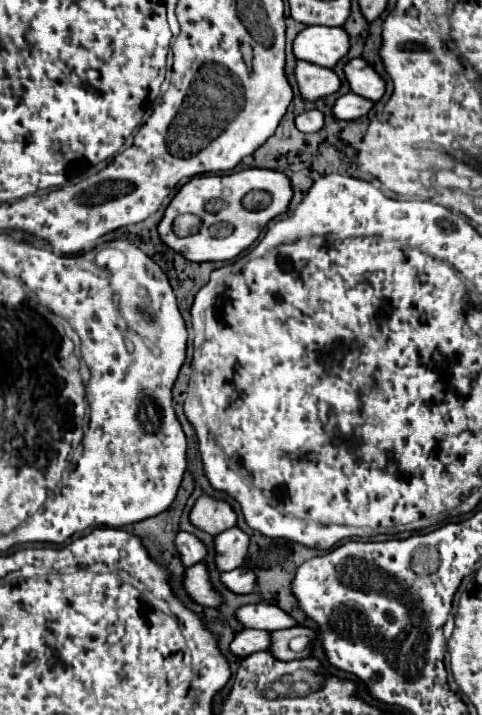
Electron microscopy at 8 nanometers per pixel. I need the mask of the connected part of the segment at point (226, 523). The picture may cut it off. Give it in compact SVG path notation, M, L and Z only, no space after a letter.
M201 495L193 505L189 519L199 529L211 535L219 535L237 523L237 513L227 501L215 499L211 495Z

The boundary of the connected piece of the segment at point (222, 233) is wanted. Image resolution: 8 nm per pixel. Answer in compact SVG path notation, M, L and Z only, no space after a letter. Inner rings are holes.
M243 169L231 175L203 175L203 177L193 177L187 181L179 193L173 197L169 207L165 209L165 215L159 223L159 235L161 239L181 253L189 261L231 261L239 257L245 249L249 249L257 237L261 235L263 227L275 219L277 215L285 213L289 203L293 199L293 187L291 181L285 173L273 171L273 169ZM249 191L263 191L269 195L269 203L261 209L247 209L243 205L243 197ZM181 213L193 213L203 219L201 233L189 235L189 237L177 237L171 229L173 219Z

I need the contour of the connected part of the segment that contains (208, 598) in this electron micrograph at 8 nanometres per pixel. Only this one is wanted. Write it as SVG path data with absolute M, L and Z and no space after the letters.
M197 563L185 571L185 581L183 581L187 593L201 605L207 607L221 607L223 597L221 593L213 587L211 577L209 577L209 567L207 563Z

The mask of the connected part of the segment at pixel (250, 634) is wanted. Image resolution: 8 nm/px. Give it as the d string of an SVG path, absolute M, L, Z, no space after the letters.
M243 629L235 635L235 639L231 643L231 651L239 657L267 651L269 647L271 647L271 633L261 631L261 629Z

